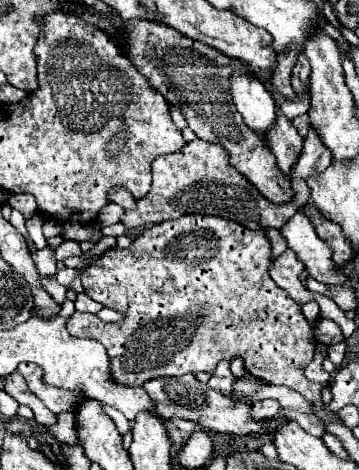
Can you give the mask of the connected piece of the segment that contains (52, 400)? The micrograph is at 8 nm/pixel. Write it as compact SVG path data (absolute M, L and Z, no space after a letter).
M22 363L18 367L18 371L24 375L24 379L28 381L28 389L46 403L46 407L54 413L74 413L78 409L78 405L82 403L82 399L86 399L86 395L78 389L62 389L62 387L52 387L46 385L42 381L42 371L34 365Z

